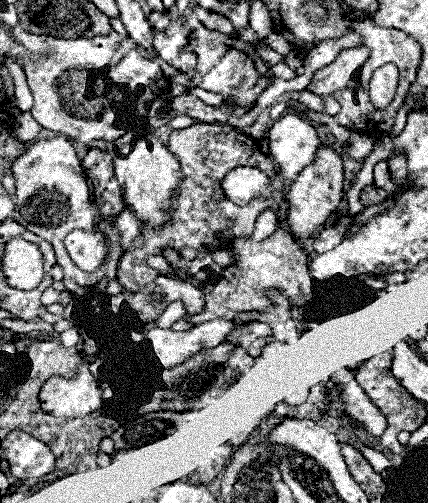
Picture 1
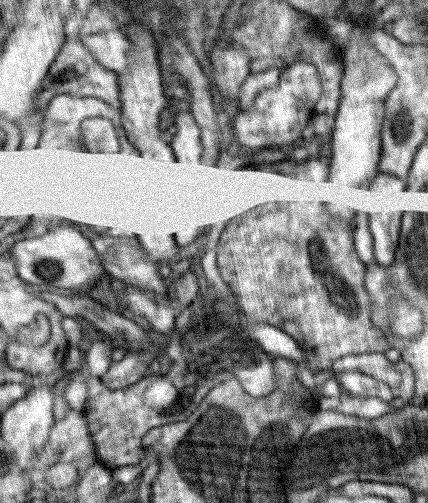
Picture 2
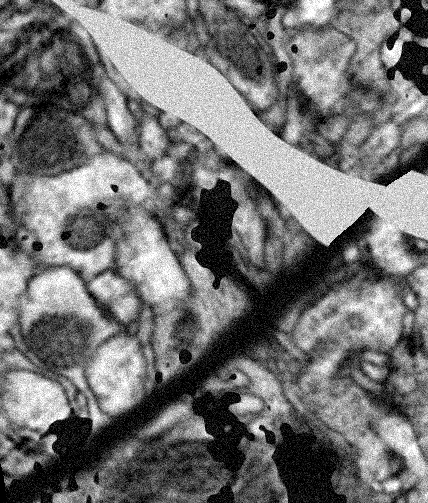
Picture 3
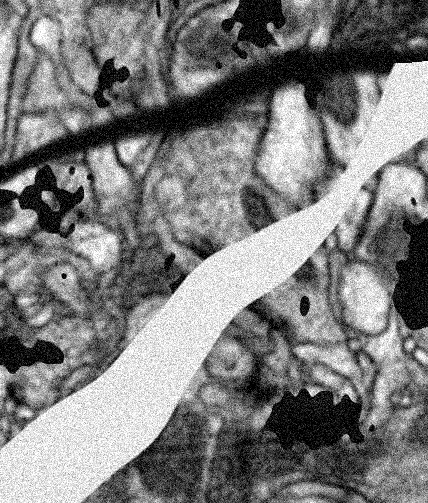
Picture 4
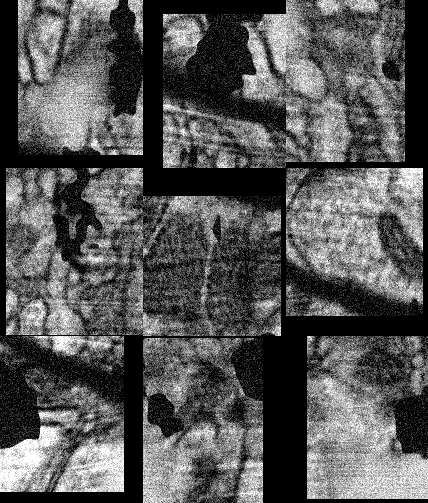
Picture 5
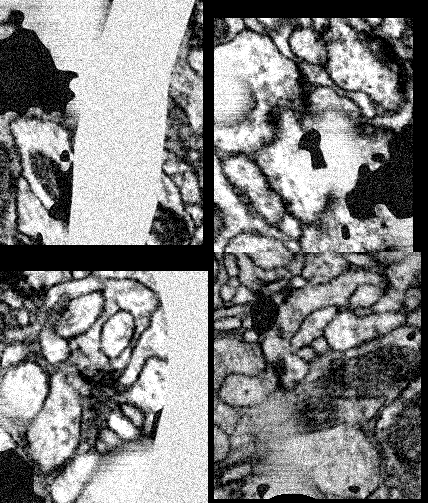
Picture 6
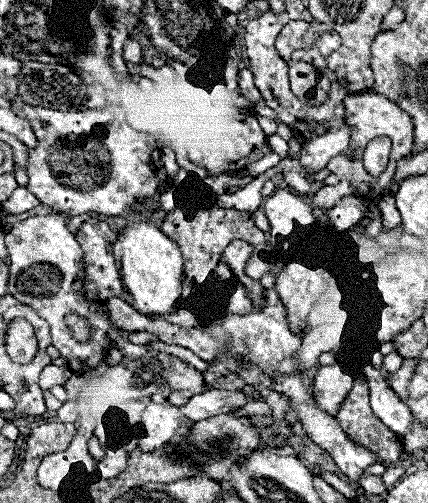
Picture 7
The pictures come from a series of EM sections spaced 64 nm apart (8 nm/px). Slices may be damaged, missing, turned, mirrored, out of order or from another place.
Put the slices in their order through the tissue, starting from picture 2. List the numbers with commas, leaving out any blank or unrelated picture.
2, 5, 4, 3, 6, 1, 7

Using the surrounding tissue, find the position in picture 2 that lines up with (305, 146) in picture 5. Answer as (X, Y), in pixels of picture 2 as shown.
(116, 109)

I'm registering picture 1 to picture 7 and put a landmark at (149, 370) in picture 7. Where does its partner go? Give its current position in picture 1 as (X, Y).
(152, 295)

